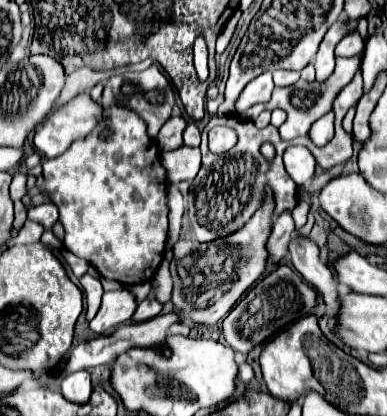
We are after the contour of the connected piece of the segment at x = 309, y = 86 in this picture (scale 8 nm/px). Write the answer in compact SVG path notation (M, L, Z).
M338 56L336 58L336 70L332 72L332 76L326 82L304 82L304 80L298 80L296 84L286 86L286 88L274 88L272 98L268 100L266 106L268 108L282 108L288 114L286 122L280 126L280 136L284 140L292 140L296 136L308 136L310 126L332 108L332 102L334 102L336 94L340 92L342 86L346 86L352 80L352 74L356 74L356 68L360 66L360 62L362 62L362 56L352 56L352 58Z

